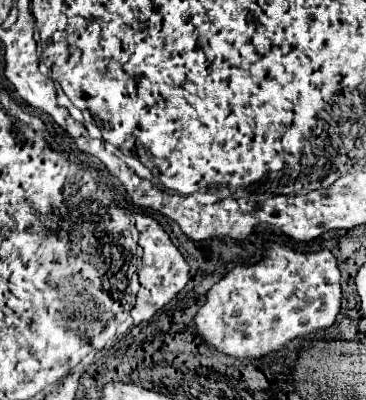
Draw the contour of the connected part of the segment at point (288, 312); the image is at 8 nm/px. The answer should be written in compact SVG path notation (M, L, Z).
M266 244L266 256L254 266L236 266L208 292L206 304L198 310L194 322L204 342L234 358L260 358L280 350L286 342L312 330L328 328L340 312L340 270L336 258L328 250L314 254L296 252L288 246Z

